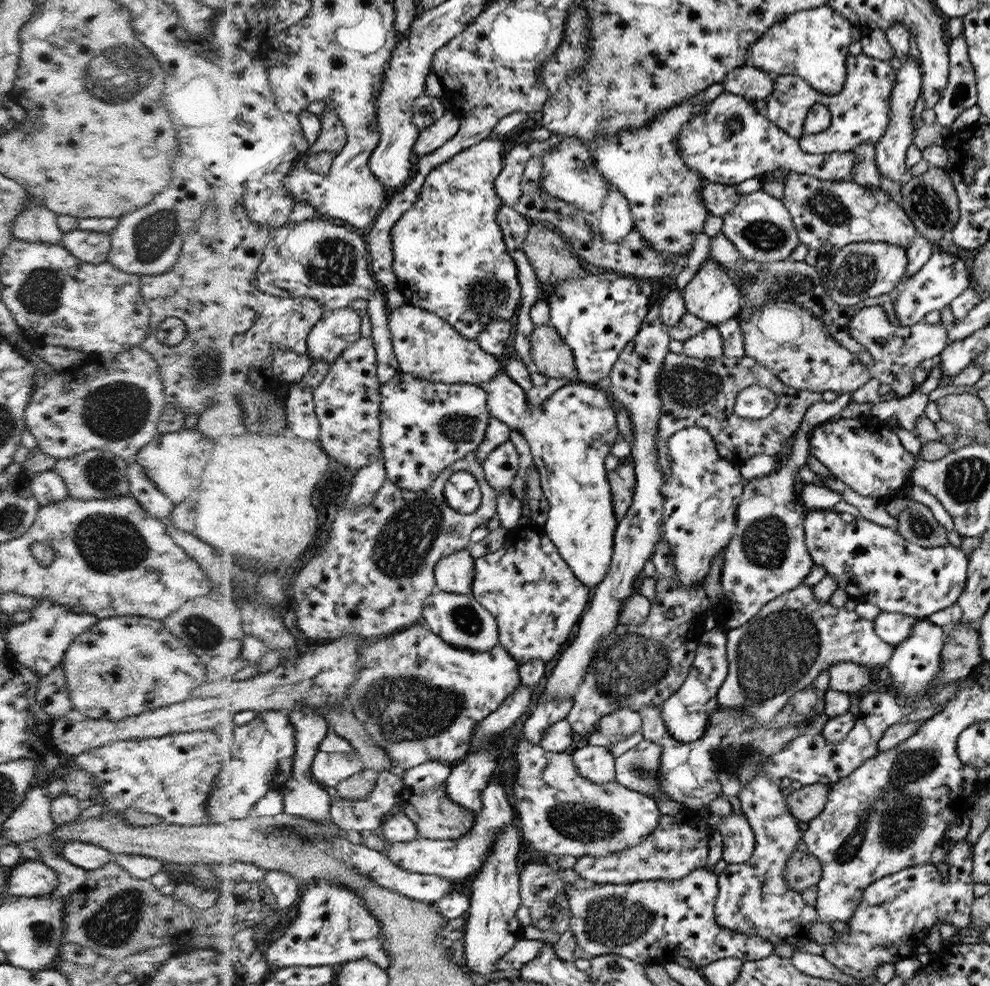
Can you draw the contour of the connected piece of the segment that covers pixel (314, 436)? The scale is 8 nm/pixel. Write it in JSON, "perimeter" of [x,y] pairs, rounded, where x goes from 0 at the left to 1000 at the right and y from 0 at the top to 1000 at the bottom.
{"perimeter":[[[307,389],[294,395],[288,407],[292,424],[292,436],[296,442],[323,447],[324,428],[318,407],[318,396]]]}

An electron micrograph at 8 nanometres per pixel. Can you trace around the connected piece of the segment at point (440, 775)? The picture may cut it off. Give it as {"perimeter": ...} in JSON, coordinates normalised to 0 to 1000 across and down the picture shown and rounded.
{"perimeter":[[[435,771],[432,774],[411,780],[409,796],[419,805],[428,805],[452,793],[459,783],[459,775]]]}

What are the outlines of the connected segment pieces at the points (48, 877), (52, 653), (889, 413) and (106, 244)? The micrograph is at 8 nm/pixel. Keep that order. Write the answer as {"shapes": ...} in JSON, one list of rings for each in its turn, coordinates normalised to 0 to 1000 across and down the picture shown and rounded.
{"shapes":[[[[40,872],[23,873],[8,883],[5,907],[44,910],[60,898],[57,883]]],[[[39,608],[37,613],[38,615],[30,622],[28,631],[12,635],[5,640],[5,650],[10,665],[40,685],[40,688],[44,688],[43,686],[62,673],[63,666],[73,649],[93,633],[97,633],[99,627],[88,622],[76,623],[71,616],[54,612],[48,608]]],[[[951,365],[944,368],[944,372],[939,376],[937,383],[929,389],[929,394],[922,397],[913,404],[903,403],[902,405],[888,408],[880,413],[879,421],[887,422],[889,426],[897,426],[903,423],[909,432],[917,437],[929,441],[925,436],[925,427],[934,422],[934,414],[937,411],[937,401],[948,391],[952,374]]],[[[72,233],[64,236],[62,247],[65,248],[79,264],[91,268],[104,267],[109,264],[112,245],[109,235]]]]}

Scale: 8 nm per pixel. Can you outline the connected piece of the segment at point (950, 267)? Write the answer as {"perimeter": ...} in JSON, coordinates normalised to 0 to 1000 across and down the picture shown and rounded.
{"perimeter":[[[944,254],[937,266],[925,278],[917,278],[909,287],[910,294],[904,300],[904,315],[911,332],[933,326],[934,320],[942,314],[952,314],[967,300],[970,300],[980,290],[980,276],[976,266],[968,259]]]}

